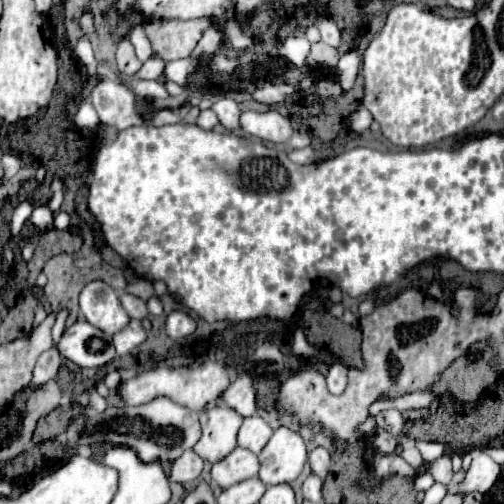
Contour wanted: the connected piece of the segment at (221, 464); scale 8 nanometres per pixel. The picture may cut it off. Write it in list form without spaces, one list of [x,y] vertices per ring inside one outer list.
[[[236,447],[228,457],[214,463],[212,467],[212,481],[222,489],[228,489],[256,475],[258,475],[258,459],[252,451],[242,447]]]

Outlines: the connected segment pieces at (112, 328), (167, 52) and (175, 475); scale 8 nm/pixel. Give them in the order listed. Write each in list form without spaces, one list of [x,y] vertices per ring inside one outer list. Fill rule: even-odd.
[[[92,281],[82,289],[80,313],[88,323],[92,323],[108,335],[122,331],[130,319],[128,315],[124,315],[116,291],[104,281]]]
[[[148,17],[142,23],[142,29],[150,39],[154,53],[166,61],[190,57],[204,31],[210,27],[214,27],[214,21],[210,17],[190,21]]]
[[[184,451],[184,453],[172,463],[170,481],[176,481],[176,483],[194,481],[194,479],[200,477],[200,473],[202,473],[202,465],[204,465],[204,461],[202,461],[194,451]]]

